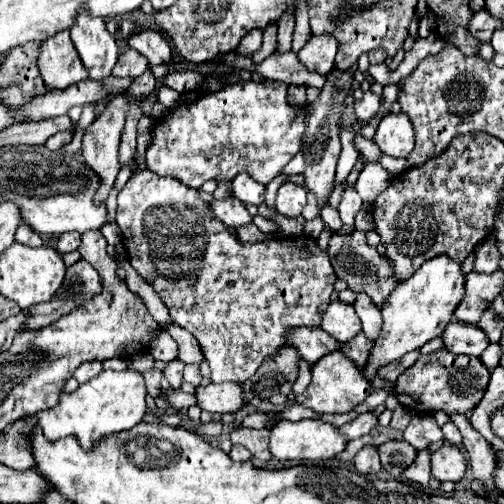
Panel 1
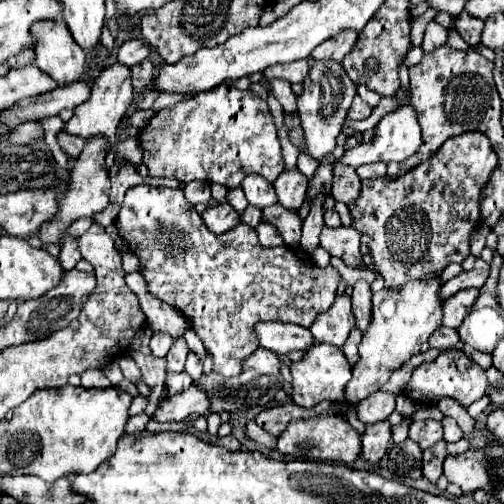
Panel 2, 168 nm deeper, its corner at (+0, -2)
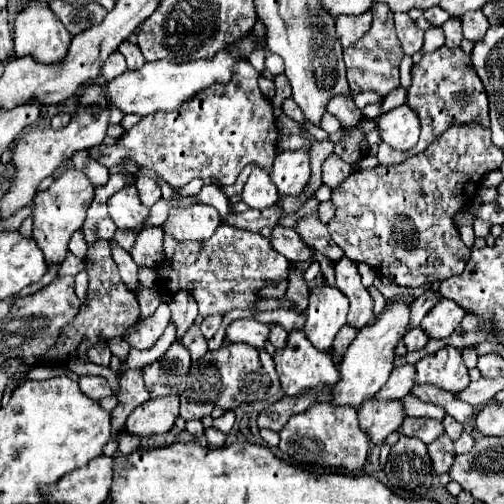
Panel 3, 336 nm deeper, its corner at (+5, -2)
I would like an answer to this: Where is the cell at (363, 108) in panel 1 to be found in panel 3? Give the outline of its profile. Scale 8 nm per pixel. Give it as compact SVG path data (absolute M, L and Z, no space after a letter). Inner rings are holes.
M339 94L329 100L327 112L331 112L343 126L355 126L361 120L361 110L355 106L353 98L347 98L347 94Z

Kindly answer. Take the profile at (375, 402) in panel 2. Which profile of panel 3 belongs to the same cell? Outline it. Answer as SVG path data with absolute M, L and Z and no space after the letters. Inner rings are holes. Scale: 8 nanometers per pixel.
M403 364L391 372L391 378L375 398L383 398L383 400L403 398L409 394L413 384L415 384L415 364Z

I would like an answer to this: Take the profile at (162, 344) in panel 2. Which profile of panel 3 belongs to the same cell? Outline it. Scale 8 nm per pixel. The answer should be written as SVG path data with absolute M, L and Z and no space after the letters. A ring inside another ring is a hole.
M163 302L151 318L139 320L135 326L131 326L131 330L127 330L127 334L125 334L125 340L137 350L147 350L163 334L169 320L171 320L171 310L169 310L167 302Z

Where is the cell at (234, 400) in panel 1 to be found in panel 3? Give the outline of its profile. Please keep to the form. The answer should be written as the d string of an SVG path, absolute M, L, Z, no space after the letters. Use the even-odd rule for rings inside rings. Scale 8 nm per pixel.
M163 396L147 400L129 414L125 422L125 432L139 438L165 434L169 428L173 428L177 416L179 416L179 396Z

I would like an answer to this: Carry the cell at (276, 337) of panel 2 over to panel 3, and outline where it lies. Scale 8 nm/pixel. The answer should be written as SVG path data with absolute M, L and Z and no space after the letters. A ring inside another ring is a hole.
M251 318L233 320L227 326L225 338L231 342L245 342L245 344L251 344L255 348L263 348L265 340L269 338L269 328L271 328L271 324L261 324L261 322L251 320Z

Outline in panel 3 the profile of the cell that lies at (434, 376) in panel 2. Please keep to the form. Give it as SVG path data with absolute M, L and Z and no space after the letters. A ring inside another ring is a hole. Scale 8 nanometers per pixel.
M443 346L435 354L423 356L417 364L415 382L433 384L451 394L457 394L469 386L467 366L461 358L461 350L453 346Z

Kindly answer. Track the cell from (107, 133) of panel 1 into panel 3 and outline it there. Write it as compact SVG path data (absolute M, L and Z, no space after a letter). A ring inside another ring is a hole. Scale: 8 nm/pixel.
M65 170L47 192L37 192L33 200L33 238L39 244L39 248L45 254L47 266L61 264L67 256L67 244L75 230L83 226L83 218L87 212L87 206L91 204L91 198L95 194L95 186L91 180L79 172L79 170Z

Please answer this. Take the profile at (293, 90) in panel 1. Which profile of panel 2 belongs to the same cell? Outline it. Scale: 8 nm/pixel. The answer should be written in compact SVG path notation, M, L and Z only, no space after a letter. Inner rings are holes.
M270 80L272 94L278 98L278 102L284 106L286 112L296 112L296 94L292 92L290 84L284 80Z

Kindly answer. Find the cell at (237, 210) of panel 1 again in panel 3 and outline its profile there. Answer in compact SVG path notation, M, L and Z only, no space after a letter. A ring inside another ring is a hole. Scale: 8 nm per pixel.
M195 204L189 208L175 208L169 212L163 234L175 238L177 242L183 240L207 240L213 236L215 228L219 226L219 212L207 204Z

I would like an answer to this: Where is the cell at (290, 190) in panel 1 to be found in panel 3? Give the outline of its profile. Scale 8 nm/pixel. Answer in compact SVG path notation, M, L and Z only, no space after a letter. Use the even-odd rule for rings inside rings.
M283 150L277 154L271 170L271 180L281 196L297 196L309 182L309 154L307 150Z

